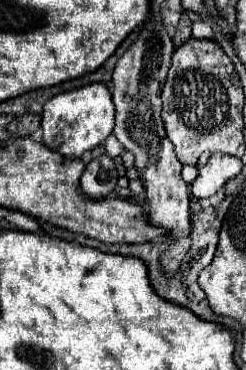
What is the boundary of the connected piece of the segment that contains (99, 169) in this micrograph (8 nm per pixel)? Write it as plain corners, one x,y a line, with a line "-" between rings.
100,155
86,165
86,171
80,179
82,189
90,197
106,197
114,191
118,181
116,163
108,155

